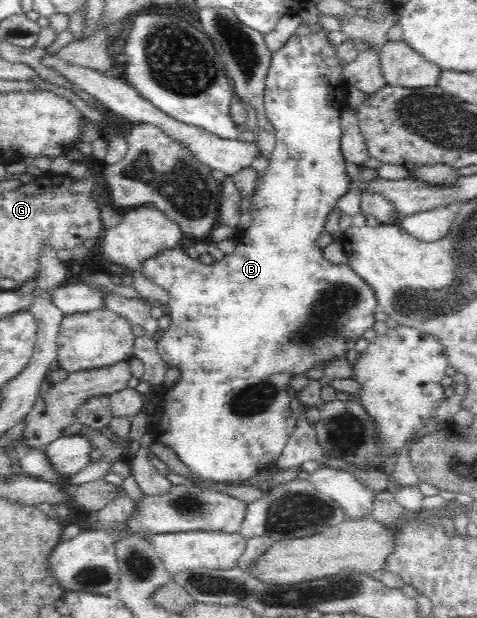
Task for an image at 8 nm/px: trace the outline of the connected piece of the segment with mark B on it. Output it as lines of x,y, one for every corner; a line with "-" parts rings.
324,30
304,37
293,34
284,46
274,52
270,68
267,70
264,102
268,120
275,130
276,144
269,159
269,166
257,179
256,187
250,196
250,226
237,231
234,237
236,246
232,254
221,256
214,264
203,265
180,248
163,250
156,256
148,257
140,264
140,272
168,292
169,302
167,304
170,308
171,325
157,341
157,351
169,368
178,370
176,384
172,384
172,388
162,398
164,410
158,417
158,426
152,430
152,435
154,434
156,442
162,442
170,450
174,450
176,456
190,468
191,472
204,480
216,480
216,482
248,480
248,477
255,476
255,471
261,472
274,464
282,454
288,438
296,430
297,425
297,420
292,417
289,409
291,398
286,392
290,380
294,376
306,376
309,370
320,364
325,368
334,359
347,360
347,352
356,346
357,340
364,338
364,333
372,329
376,322
374,314
380,309
372,287
363,278
360,278
347,262
334,264
326,260
323,251
317,245
320,235
325,232
328,215
337,208
337,202
344,194
353,191
352,179
347,174
346,160
343,158
341,148
340,112
347,106
346,88
348,87
341,78
344,65
336,61
336,47
328,43

